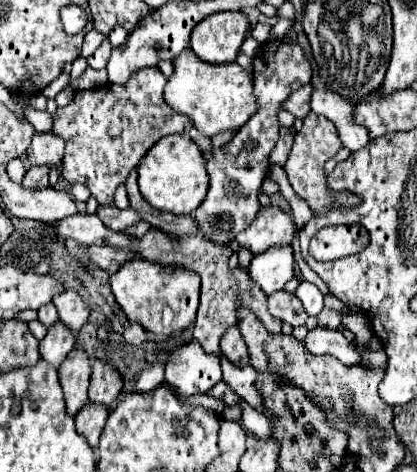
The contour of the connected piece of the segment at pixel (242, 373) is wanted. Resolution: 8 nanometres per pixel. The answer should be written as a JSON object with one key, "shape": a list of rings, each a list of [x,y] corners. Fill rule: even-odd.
{"shape":[[[223,355],[221,359],[221,371],[223,371],[223,381],[239,395],[243,397],[251,407],[263,413],[263,399],[259,391],[253,387],[253,381],[257,379],[257,371],[251,365],[245,367],[235,367],[231,361],[227,361]]]}

